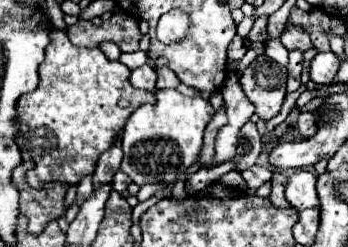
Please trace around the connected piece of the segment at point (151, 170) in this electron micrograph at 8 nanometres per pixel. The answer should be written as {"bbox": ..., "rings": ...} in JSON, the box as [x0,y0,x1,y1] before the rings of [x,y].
{"bbox":[122,88,216,186],"rings":[[[176,88],[158,90],[156,92],[156,104],[140,106],[138,110],[134,110],[130,114],[130,118],[124,124],[124,132],[122,132],[122,150],[124,150],[122,170],[138,186],[160,184],[160,182],[164,182],[166,186],[176,184],[176,180],[186,172],[186,168],[190,168],[196,162],[196,158],[200,154],[200,148],[202,148],[202,136],[204,136],[206,124],[212,120],[214,112],[216,110],[202,96],[190,98],[190,96],[180,94]]]}

